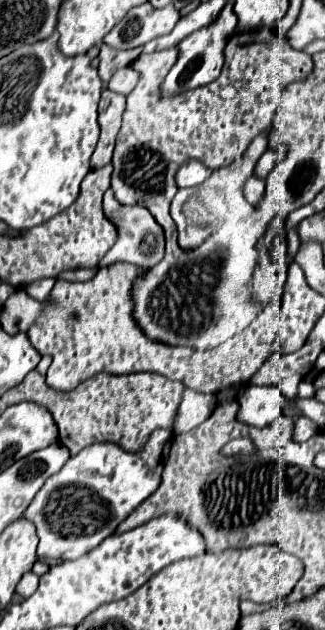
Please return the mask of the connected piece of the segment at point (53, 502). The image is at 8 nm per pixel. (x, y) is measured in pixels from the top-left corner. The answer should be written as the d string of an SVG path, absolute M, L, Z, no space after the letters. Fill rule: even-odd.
M159 429L159 435L151 435L147 445L137 453L127 453L113 443L93 443L69 457L61 471L45 481L23 515L37 527L37 559L79 559L105 541L105 537L113 535L119 523L161 483L169 447L171 431Z

